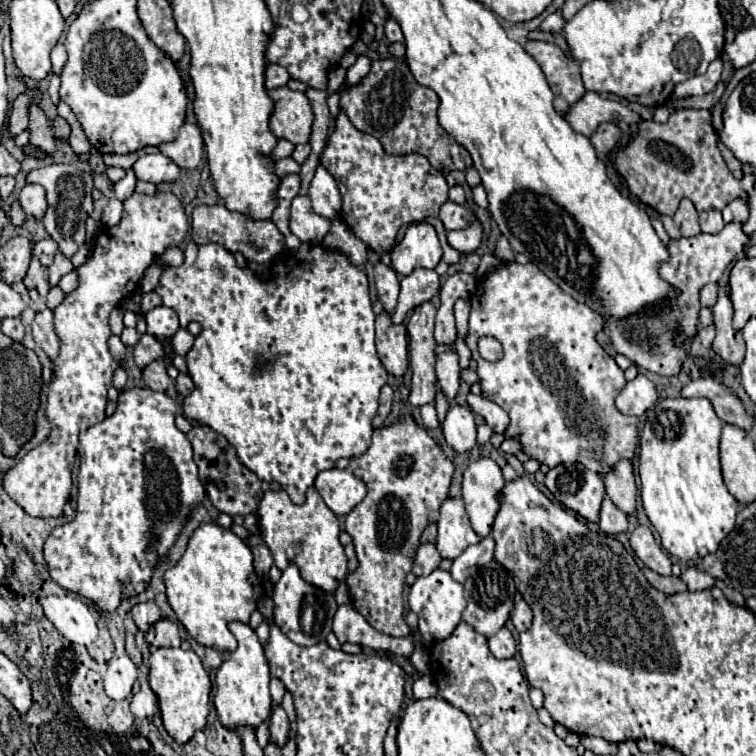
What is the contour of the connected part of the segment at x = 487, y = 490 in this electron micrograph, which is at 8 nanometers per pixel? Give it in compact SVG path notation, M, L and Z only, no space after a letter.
M484 456L476 462L470 462L464 470L464 482L462 482L462 498L466 504L466 512L470 516L472 528L480 536L488 536L492 530L494 516L498 512L498 492L504 486L502 470L500 466Z

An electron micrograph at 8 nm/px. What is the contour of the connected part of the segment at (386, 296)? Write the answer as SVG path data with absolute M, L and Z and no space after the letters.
M376 260L372 266L374 266L374 282L376 282L378 298L380 298L382 306L384 306L384 310L394 312L396 300L398 300L398 292L400 292L398 276L390 266L386 266L380 260Z

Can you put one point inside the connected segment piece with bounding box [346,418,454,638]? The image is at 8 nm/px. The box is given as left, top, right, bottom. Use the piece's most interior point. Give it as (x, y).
(407, 475)

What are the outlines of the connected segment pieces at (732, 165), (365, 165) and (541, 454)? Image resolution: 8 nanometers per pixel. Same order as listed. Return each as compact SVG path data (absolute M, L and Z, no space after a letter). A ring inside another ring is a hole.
M718 142L718 146L720 146L720 150L722 150L722 156L724 156L724 160L726 160L726 164L728 164L728 168L730 168L730 172L738 178L738 180L742 180L744 178L744 166L742 166L742 162L722 144L722 142Z
M344 112L338 114L334 124L336 132L328 138L320 162L338 182L342 194L340 218L352 226L356 212L350 208L360 208L356 228L356 236L360 240L378 238L378 234L398 234L404 224L418 222L418 218L438 216L440 206L448 202L448 184L424 156L388 156L382 150L382 144L356 130Z
M506 262L496 272L478 282L476 292L470 298L470 328L468 328L468 348L472 350L474 360L478 362L476 374L480 376L480 386L486 398L502 406L510 416L510 428L506 430L506 438L516 438L522 444L522 450L546 464L550 468L558 464L580 462L594 472L604 472L612 468L622 458L632 458L638 444L638 418L624 416L616 410L614 398L624 388L624 372L618 368L614 358L606 354L606 350L598 344L596 334L604 328L604 320L600 314L590 310L584 304L578 304L572 296L564 294L544 272L538 270L532 262L518 264ZM482 336L494 336L502 342L504 358L498 362L486 362L478 354L478 340ZM580 412L592 412L592 422L588 416L580 418ZM580 434L586 438L598 436L598 450L582 448Z

